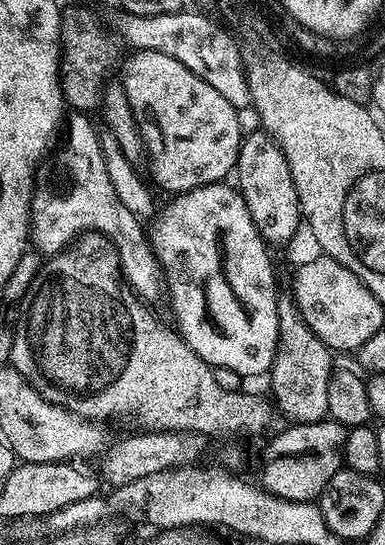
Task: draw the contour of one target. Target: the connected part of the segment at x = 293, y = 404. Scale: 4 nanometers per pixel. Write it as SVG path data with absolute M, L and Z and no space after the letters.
M290 295L279 296L277 306L279 315L279 341L275 351L275 361L271 364L269 379L273 404L288 416L291 424L312 424L318 420L328 419L329 406L329 374L333 367L332 349L321 342L318 332L309 330L309 326L301 318Z

